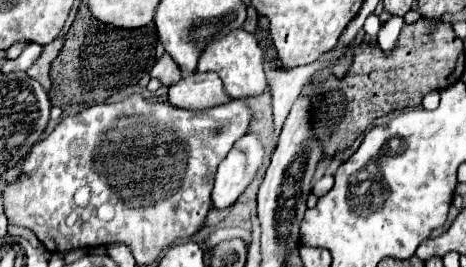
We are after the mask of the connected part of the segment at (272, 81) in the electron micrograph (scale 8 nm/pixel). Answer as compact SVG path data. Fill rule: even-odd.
M329 54L321 56L317 62L309 66L301 66L293 70L275 70L268 61L264 61L264 72L269 82L271 96L273 96L273 112L275 112L275 128L277 128L275 136L279 136L281 132L281 126L291 110L293 98L297 98L297 94L303 90L303 86L311 78L313 70L317 70L325 60L329 60Z

